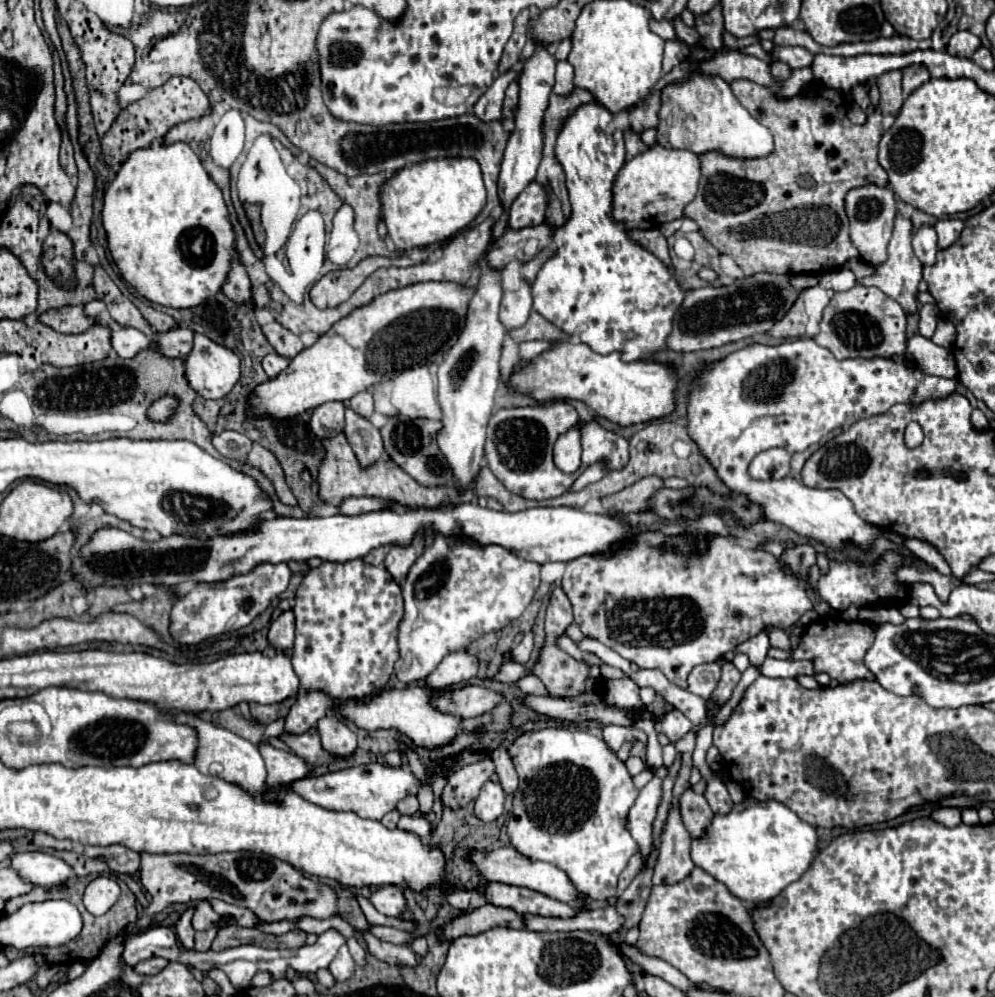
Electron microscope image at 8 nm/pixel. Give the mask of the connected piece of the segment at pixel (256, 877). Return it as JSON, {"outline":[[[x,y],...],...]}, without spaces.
{"outline":[[[236,851],[236,853],[214,853],[214,855],[188,855],[188,853],[140,853],[140,881],[152,895],[152,903],[138,917],[136,923],[126,927],[130,931],[142,931],[150,925],[152,917],[166,905],[182,903],[194,905],[202,899],[222,899],[226,903],[248,907],[262,921],[296,921],[304,915],[326,919],[336,915],[336,893],[320,883],[302,877],[294,867],[278,861],[264,853]]]}

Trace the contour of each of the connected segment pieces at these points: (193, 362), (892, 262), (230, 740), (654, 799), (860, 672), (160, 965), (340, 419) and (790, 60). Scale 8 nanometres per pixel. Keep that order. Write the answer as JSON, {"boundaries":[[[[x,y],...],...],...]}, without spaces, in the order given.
{"boundaries":[[[[196,333],[194,351],[186,357],[186,379],[200,397],[222,399],[240,381],[240,357]]],[[[896,213],[892,239],[888,243],[886,263],[878,265],[876,273],[870,279],[856,279],[858,285],[866,285],[866,287],[876,285],[878,289],[882,289],[886,295],[890,295],[894,301],[898,301],[906,313],[916,311],[916,293],[918,293],[918,283],[922,279],[922,263],[918,261],[918,257],[912,251],[910,237],[912,237],[912,221],[908,217],[902,217],[902,213]]],[[[178,713],[178,719],[182,719],[182,723],[194,723],[194,727],[198,727],[198,737],[202,739],[202,751],[198,751],[198,763],[196,763],[198,771],[202,771],[204,775],[214,775],[228,783],[234,783],[252,795],[268,793],[274,789],[266,783],[268,771],[258,751],[258,745],[230,733],[224,727],[206,723],[206,719],[194,719],[194,715],[188,715],[188,713]]],[[[654,777],[638,795],[634,807],[628,813],[626,819],[626,829],[630,831],[630,835],[636,839],[636,843],[640,845],[642,851],[642,859],[646,859],[646,855],[650,853],[652,847],[652,835],[650,835],[650,827],[660,803],[660,785],[662,779]]],[[[822,617],[804,629],[804,633],[800,637],[800,647],[796,647],[792,651],[792,657],[794,659],[812,659],[816,673],[828,673],[832,679],[836,679],[840,683],[852,683],[856,679],[876,681],[874,673],[864,663],[864,655],[874,643],[874,635],[876,633],[868,623],[860,623],[860,621],[846,623],[842,619],[834,621],[830,617]]],[[[158,957],[158,959],[146,959],[146,961],[140,961],[140,963],[134,967],[134,971],[136,971],[136,973],[142,973],[142,975],[156,975],[156,973],[160,973],[166,965],[168,965],[168,961],[162,959],[162,957]]],[[[332,401],[312,409],[310,427],[322,439],[338,435],[344,429],[344,403]]],[[[774,45],[774,49],[770,51],[770,57],[774,61],[784,61],[792,69],[796,69],[796,67],[808,67],[808,65],[812,65],[812,57],[814,55],[808,53],[802,47],[780,47],[780,45]]]]}

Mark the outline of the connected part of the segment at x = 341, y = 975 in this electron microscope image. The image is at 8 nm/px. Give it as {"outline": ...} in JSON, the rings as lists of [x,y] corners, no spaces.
{"outline":[[[346,945],[342,947],[342,963],[330,963],[328,971],[332,973],[332,977],[336,981],[346,981],[354,973],[354,959],[352,959],[352,955],[350,955]]]}

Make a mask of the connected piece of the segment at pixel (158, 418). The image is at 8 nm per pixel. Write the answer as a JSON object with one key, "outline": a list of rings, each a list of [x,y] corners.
{"outline":[[[164,395],[160,399],[156,399],[150,407],[148,407],[148,419],[154,421],[154,423],[166,423],[172,419],[172,415],[176,413],[178,409],[178,399],[176,397],[170,397],[170,395]]]}

